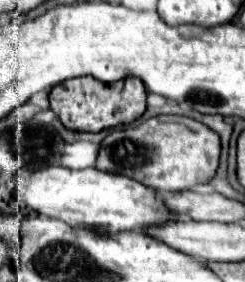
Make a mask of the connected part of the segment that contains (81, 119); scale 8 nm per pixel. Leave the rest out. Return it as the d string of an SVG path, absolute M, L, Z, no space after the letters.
M81 76L75 80L67 80L55 86L49 92L49 108L57 114L61 124L69 130L77 132L101 132L105 128L115 128L123 124L131 124L137 120L147 104L145 104L145 88L139 78L119 80L115 84L99 84L91 80L91 76Z

